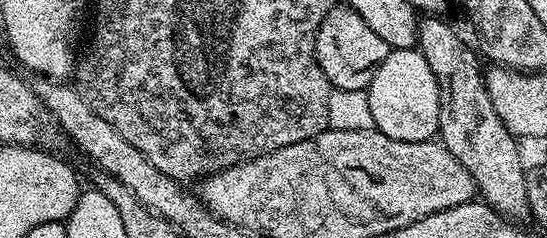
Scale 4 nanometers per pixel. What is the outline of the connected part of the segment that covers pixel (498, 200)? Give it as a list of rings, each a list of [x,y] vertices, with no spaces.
[[[423,17],[419,22],[417,50],[429,63],[433,77],[445,85],[439,93],[438,138],[443,146],[465,165],[473,177],[482,202],[512,220],[527,219],[531,206],[527,200],[528,176],[523,176],[519,164],[519,151],[515,148],[516,136],[507,130],[497,117],[487,92],[487,84],[481,76],[475,55],[463,44],[463,39],[443,17]]]

